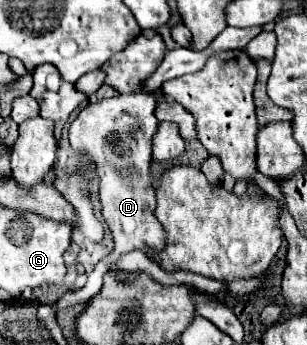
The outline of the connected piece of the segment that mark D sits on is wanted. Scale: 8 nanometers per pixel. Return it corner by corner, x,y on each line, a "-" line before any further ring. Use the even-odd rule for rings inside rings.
260,25
246,27
246,29
226,27
222,31
222,35
218,35
214,45
210,45
210,51
194,53
190,49
178,47
178,49
166,53
160,67
142,83
142,93
116,95
116,97
104,99
100,103
88,105
72,121
72,125
70,125
72,149
82,155
88,155
94,161
94,171
100,177
102,217
112,231
114,251
96,265
96,269
88,277
88,283
80,291
66,293
58,299
56,311
70,307
70,305
76,305
76,303
86,303
86,299
92,299
102,289
100,279
104,277
108,265
112,261
116,261
120,255
124,255
132,249
140,249
140,251
162,249
166,243
166,233
162,231
162,225
158,223
158,219
152,213
156,199
154,199
154,187
152,187
152,177
150,177
150,161
152,161
150,139
154,137
154,133
158,129
158,121
154,119
154,107
158,101
154,99
154,93
160,89
162,81
202,69
206,55
210,55
214,51
244,49
260,33
262,33

